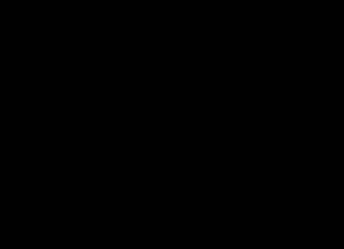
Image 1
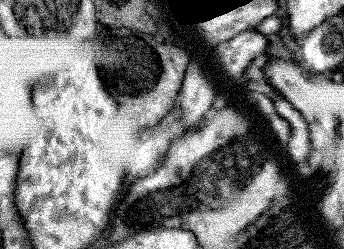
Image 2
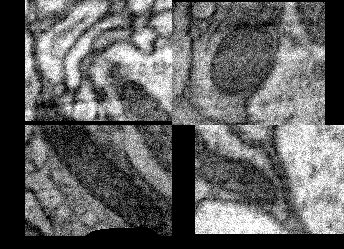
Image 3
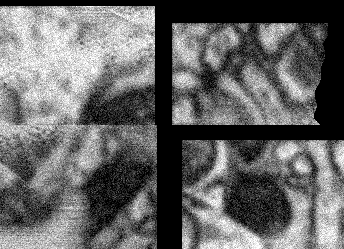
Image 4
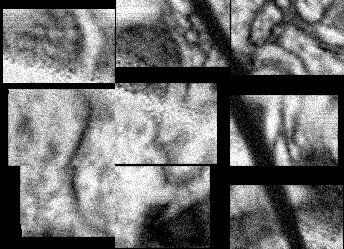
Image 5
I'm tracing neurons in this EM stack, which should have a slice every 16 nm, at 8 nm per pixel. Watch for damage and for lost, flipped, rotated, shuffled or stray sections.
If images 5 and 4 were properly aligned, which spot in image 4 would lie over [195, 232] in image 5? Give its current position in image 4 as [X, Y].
[118, 118]

